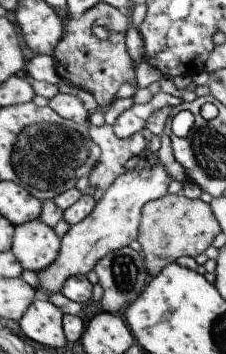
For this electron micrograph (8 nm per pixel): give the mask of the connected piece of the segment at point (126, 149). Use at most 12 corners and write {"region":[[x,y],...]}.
{"region":[[90,126],[102,150],[90,189],[106,191],[138,166],[146,138],[118,138],[113,126]]}

